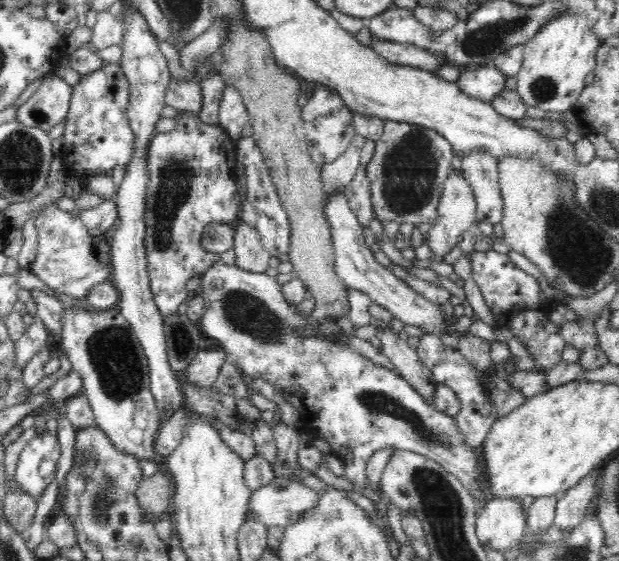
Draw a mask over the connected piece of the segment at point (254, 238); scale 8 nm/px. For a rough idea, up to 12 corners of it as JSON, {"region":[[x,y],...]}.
{"region":[[242,220],[233,226],[234,265],[264,273],[272,256]]}

